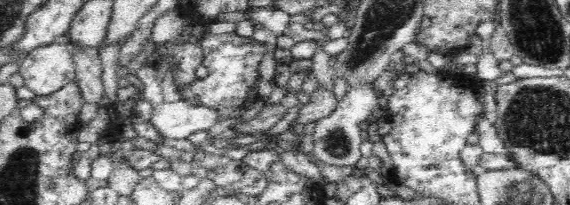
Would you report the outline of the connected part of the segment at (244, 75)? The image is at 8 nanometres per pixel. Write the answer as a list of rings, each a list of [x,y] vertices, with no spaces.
[[[236,33],[209,34],[200,42],[205,53],[206,75],[186,91],[187,101],[219,107],[222,116],[227,116],[245,102],[251,87],[258,85],[258,66],[268,49],[252,36],[242,37]]]

